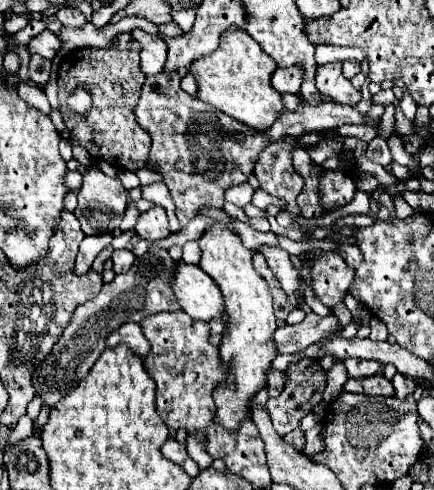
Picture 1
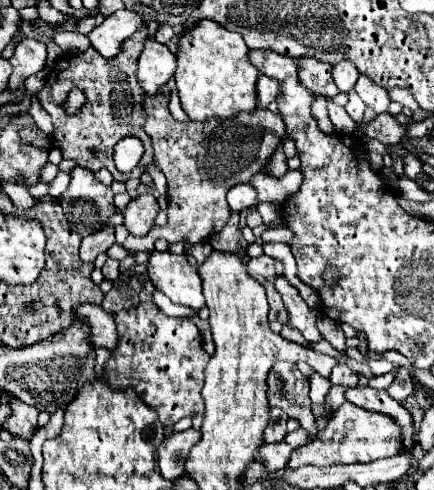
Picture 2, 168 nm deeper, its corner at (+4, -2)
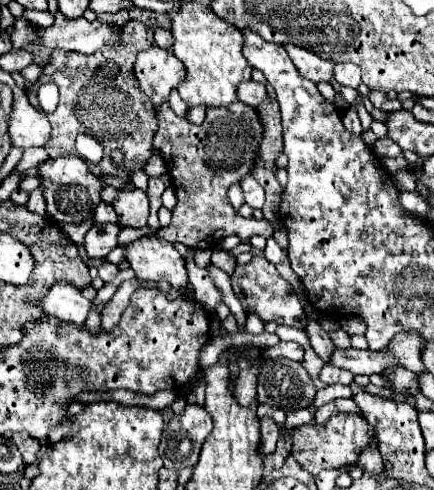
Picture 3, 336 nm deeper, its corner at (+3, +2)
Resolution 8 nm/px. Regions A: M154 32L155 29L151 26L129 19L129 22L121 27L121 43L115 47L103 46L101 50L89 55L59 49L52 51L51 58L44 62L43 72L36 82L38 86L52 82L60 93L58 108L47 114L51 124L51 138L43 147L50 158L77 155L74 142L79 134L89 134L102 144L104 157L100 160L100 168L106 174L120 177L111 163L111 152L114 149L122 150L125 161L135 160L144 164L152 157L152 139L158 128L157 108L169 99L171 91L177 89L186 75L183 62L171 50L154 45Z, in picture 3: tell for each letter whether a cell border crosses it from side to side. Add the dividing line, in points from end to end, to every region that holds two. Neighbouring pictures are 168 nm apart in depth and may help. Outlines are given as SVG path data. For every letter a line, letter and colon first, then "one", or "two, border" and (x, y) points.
A: two, border (153, 45), (137, 54), (133, 64), (133, 73), (139, 87), (156, 108)

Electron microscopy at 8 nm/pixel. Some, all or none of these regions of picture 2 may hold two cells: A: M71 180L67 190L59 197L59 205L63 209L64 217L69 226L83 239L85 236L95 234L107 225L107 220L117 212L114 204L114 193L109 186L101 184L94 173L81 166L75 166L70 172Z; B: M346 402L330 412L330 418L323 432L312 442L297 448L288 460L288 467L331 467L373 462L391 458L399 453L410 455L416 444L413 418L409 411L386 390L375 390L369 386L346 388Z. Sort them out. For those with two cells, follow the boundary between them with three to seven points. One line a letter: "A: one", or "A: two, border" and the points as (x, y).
A: one
B: two, border (346, 401), (389, 417), (398, 428), (402, 452)

